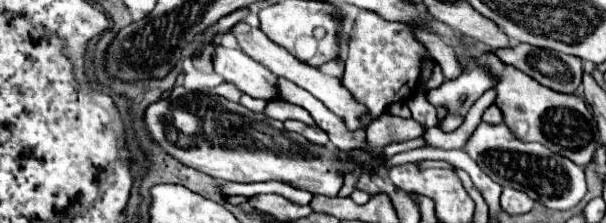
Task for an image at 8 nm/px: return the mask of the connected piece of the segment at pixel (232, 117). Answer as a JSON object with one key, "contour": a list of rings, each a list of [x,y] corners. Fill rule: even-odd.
{"contour":[[[173,87],[169,97],[159,99],[145,109],[143,123],[151,139],[165,153],[171,153],[171,157],[177,157],[183,165],[189,165],[213,179],[235,183],[281,181],[297,189],[337,197],[339,187],[343,185],[343,175],[355,167],[355,161],[349,161],[349,157],[331,143],[319,147],[299,133],[291,133],[283,127],[281,121],[291,118],[307,125],[314,124],[304,108],[284,100],[274,100],[267,103],[265,113],[253,113],[215,93]],[[267,147],[287,147],[287,153],[275,153]]]}

